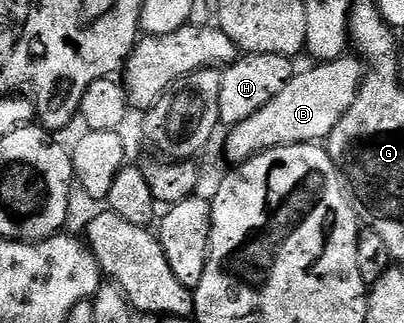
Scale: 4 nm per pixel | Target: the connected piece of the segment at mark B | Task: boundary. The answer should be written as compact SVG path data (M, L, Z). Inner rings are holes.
M344 56L312 67L312 70L307 70L304 74L303 71L296 73L289 84L285 84L285 88L281 88L281 92L269 100L269 104L226 131L228 163L245 162L254 154L278 146L292 146L298 142L319 144L330 136L337 120L341 120L341 116L345 116L353 104L363 82L365 66L358 57Z

